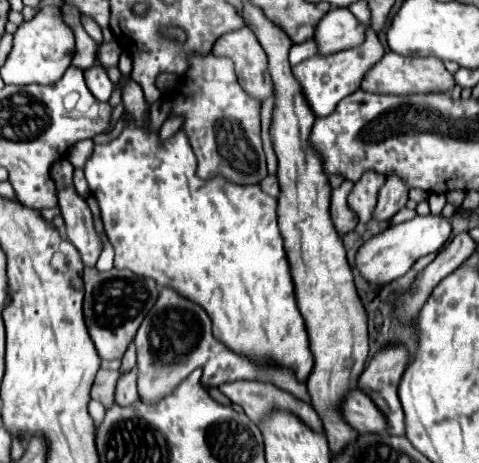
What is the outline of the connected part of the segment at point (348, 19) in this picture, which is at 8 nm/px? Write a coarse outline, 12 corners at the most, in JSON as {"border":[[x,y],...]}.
{"border":[[330,9],[318,23],[318,55],[350,49],[364,27],[348,9]]}

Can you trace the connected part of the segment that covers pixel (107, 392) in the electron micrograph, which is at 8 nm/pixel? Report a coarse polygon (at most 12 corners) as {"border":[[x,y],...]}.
{"border":[[118,371],[96,373],[92,397],[104,407],[114,403]]}

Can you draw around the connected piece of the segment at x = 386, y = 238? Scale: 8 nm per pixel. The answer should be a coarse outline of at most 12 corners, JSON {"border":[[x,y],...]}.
{"border":[[416,215],[366,241],[356,267],[370,283],[402,277],[438,253],[450,219]]}

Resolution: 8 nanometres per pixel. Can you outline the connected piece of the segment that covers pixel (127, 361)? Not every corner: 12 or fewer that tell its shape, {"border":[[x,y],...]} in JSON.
{"border":[[130,343],[120,371],[132,369],[136,365],[136,347]]}

